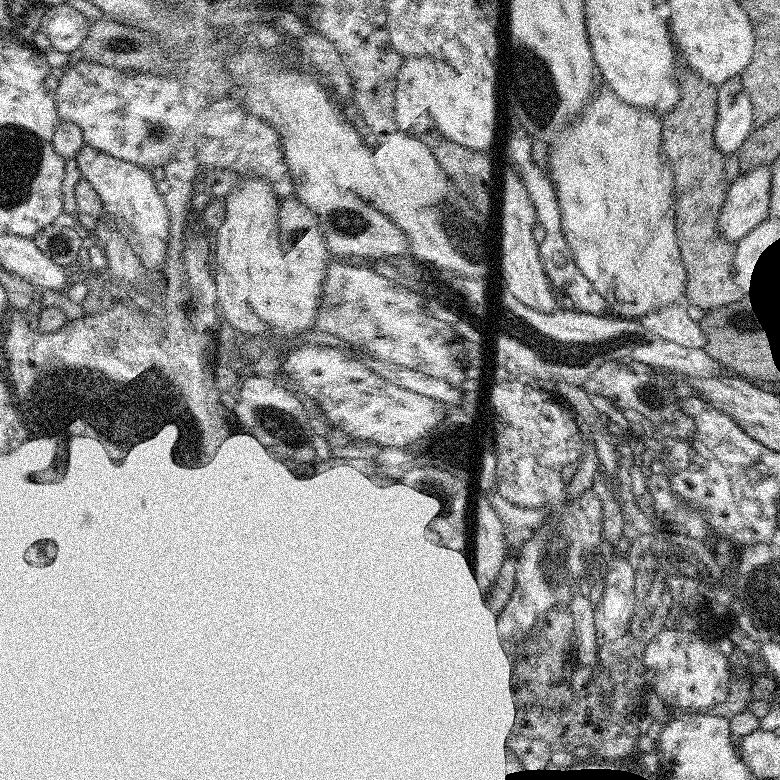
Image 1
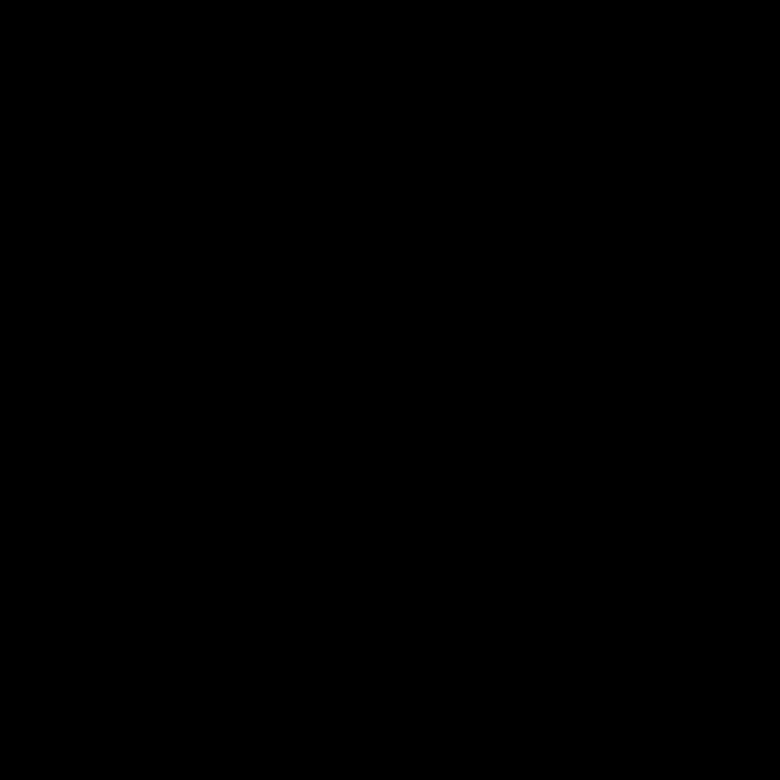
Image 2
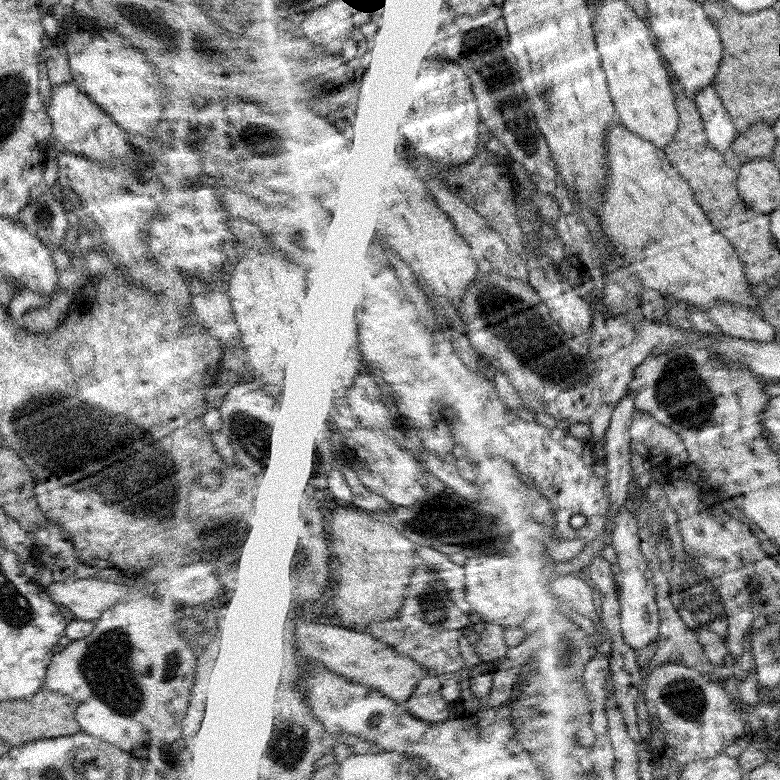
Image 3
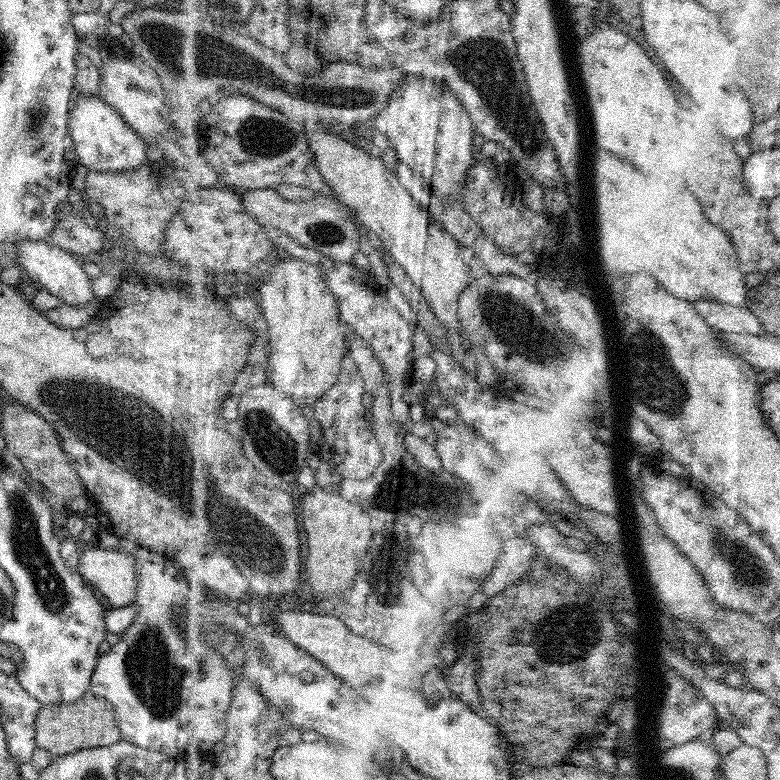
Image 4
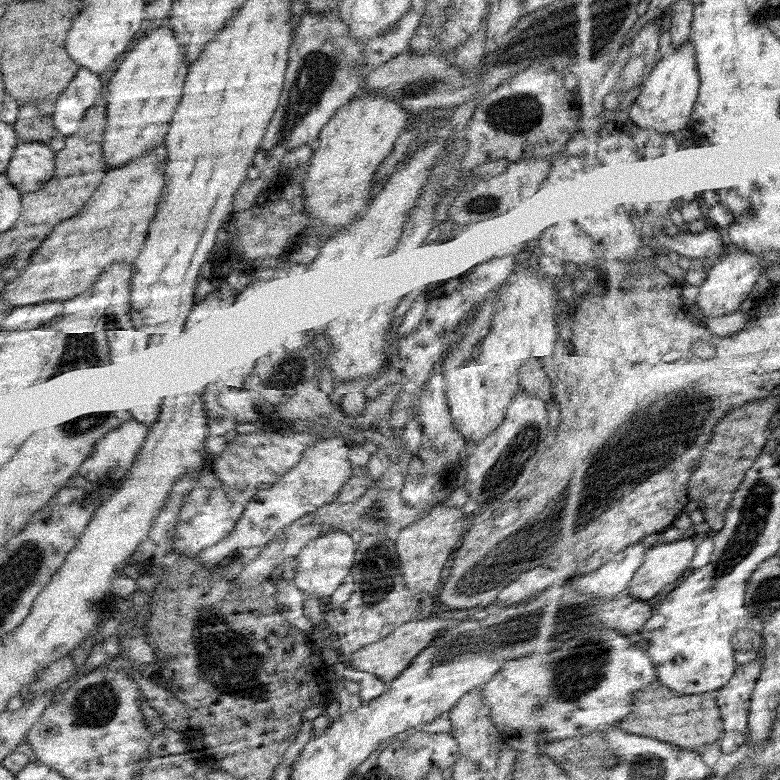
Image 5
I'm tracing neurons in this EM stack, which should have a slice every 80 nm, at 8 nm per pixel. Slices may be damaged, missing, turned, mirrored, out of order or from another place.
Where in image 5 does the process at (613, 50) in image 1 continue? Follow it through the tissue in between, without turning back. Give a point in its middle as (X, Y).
(145, 91)

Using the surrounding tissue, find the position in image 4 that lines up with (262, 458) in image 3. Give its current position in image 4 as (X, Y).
(273, 464)

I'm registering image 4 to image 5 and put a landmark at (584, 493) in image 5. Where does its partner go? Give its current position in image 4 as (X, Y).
(189, 479)

